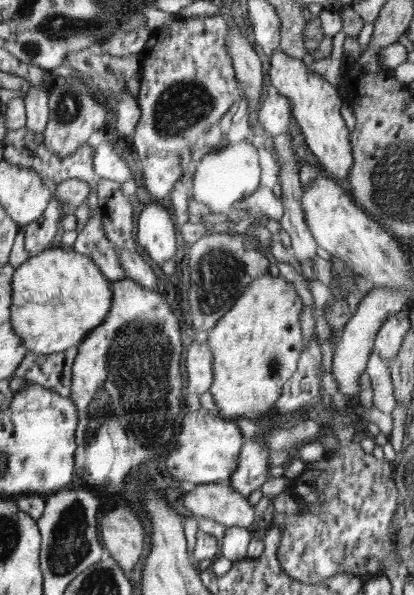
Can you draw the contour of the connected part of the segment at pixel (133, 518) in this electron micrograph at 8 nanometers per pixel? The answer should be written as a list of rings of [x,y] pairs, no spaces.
[[[134,505],[110,511],[99,521],[102,543],[106,543],[108,557],[114,559],[124,573],[130,573],[144,551],[146,529]]]

